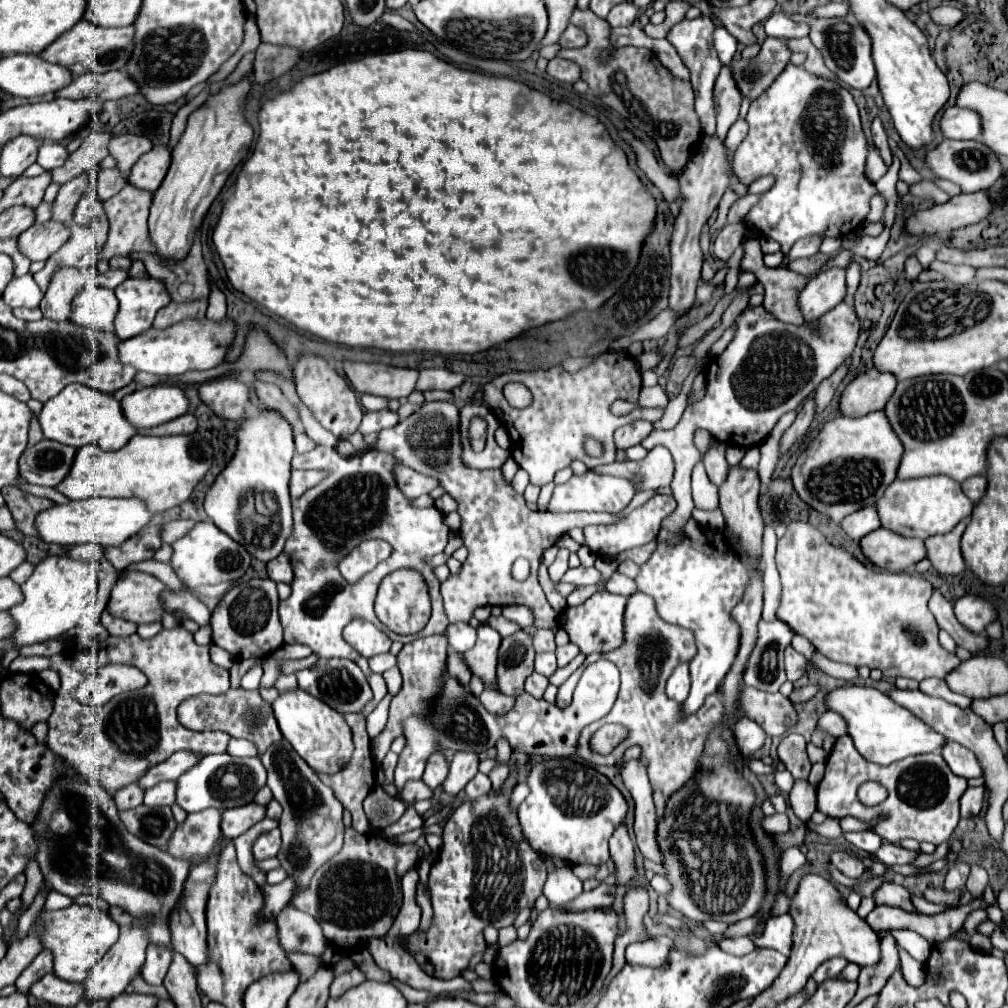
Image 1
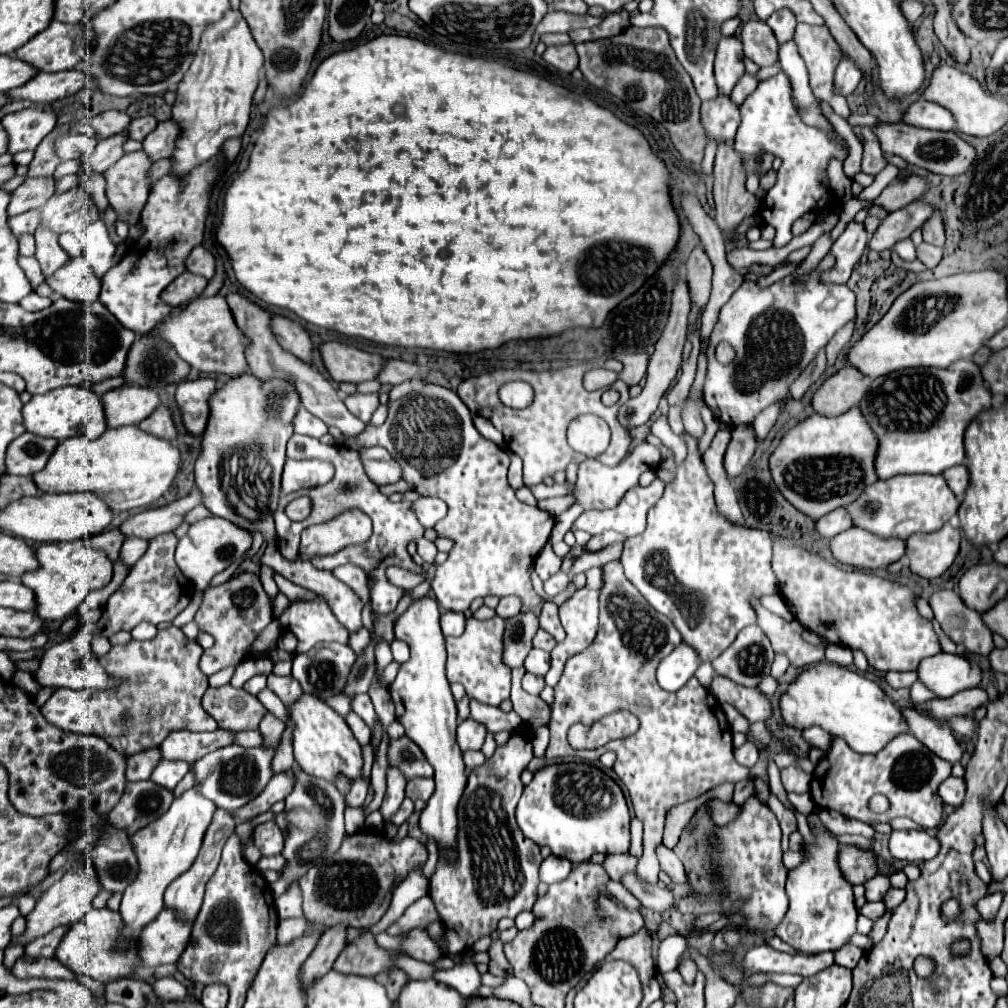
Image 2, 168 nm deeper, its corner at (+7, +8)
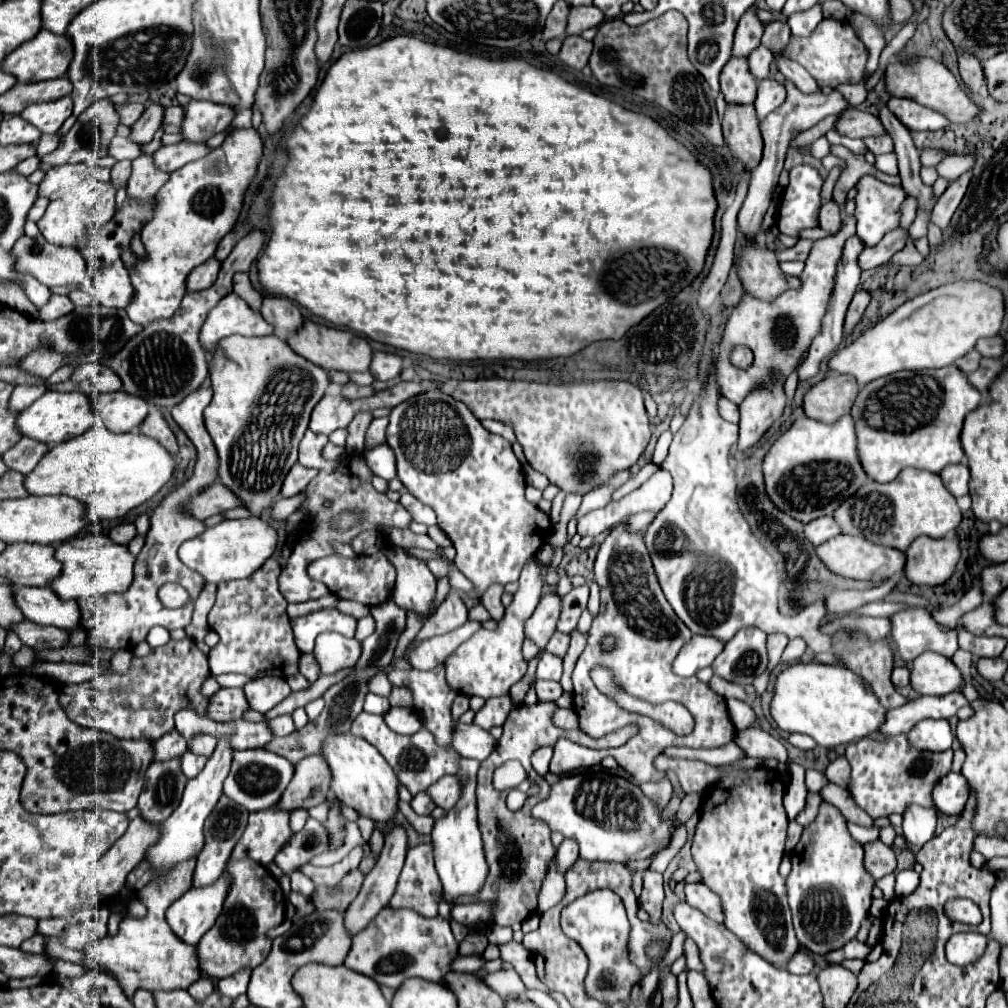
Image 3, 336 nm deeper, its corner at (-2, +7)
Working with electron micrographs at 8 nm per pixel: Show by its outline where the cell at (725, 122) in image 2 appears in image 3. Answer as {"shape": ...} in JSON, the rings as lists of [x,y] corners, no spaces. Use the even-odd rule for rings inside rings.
{"shape":[[[731,57],[721,71],[721,93],[731,105],[751,105],[755,101],[757,79],[749,69],[749,61]]]}

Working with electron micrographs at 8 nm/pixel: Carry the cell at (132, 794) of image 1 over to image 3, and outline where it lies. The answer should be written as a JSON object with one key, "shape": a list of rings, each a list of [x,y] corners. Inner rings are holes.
{"shape":[[[173,729],[161,737],[161,741],[155,741],[155,761],[167,761],[177,755],[183,755],[187,751],[187,741],[179,737],[179,733]]]}

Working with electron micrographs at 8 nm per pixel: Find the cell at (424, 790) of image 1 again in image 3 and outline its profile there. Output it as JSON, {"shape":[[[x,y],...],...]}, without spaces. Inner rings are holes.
{"shape":[[[445,775],[437,783],[433,783],[427,793],[433,797],[433,801],[443,809],[453,809],[453,805],[461,797],[461,781],[457,775]]]}

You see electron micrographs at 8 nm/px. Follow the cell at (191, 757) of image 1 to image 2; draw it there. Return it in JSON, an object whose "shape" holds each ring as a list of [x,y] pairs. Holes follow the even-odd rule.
{"shape":[[[176,730],[160,744],[160,754],[162,760],[184,760],[188,764],[194,764],[196,760],[200,760],[200,756],[232,744],[232,736],[234,732],[228,730],[216,732]]]}

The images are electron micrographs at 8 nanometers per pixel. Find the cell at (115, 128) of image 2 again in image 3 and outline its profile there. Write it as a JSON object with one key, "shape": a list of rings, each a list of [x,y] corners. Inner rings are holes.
{"shape":[[[125,103],[117,111],[121,115],[123,125],[133,125],[141,117],[141,113],[145,111],[145,105],[141,105],[141,103]]]}

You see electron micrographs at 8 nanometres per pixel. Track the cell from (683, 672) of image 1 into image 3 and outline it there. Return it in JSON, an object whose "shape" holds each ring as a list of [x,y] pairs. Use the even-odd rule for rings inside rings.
{"shape":[[[693,635],[691,641],[679,651],[673,671],[679,677],[693,677],[699,669],[709,667],[713,659],[723,651],[725,643],[717,641],[715,637],[697,637]]]}

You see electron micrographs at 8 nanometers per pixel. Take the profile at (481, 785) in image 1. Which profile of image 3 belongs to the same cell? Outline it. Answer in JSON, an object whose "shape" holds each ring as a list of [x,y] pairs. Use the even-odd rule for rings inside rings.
{"shape":[[[457,723],[457,729],[453,731],[453,747],[463,757],[473,757],[479,761],[485,761],[491,751],[495,749],[495,739],[485,729],[477,729],[473,723]]]}

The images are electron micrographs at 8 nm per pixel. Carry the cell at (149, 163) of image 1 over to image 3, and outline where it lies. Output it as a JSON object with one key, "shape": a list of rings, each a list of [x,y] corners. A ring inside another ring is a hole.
{"shape":[[[191,101],[187,105],[181,135],[185,141],[207,141],[211,135],[229,127],[235,115],[237,109],[229,109],[229,105],[217,105],[213,101]]]}

